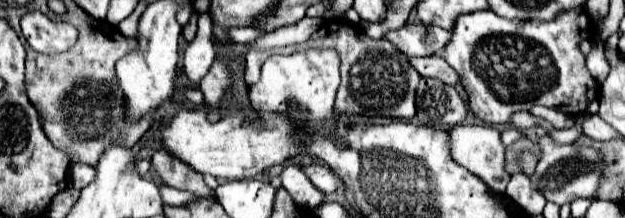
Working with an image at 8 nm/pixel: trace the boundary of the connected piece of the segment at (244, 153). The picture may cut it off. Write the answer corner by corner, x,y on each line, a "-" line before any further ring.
184,108
162,128
162,148
200,174
222,180
246,180
258,176
272,164
282,164
302,152
302,144
294,138
296,126
280,114
240,110
214,124
206,120
206,114
206,108

